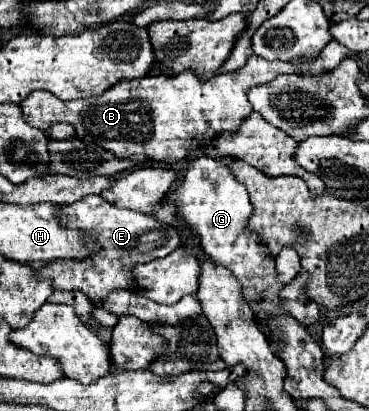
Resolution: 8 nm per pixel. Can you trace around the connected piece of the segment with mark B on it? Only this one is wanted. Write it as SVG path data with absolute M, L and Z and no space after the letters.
M331 41L319 55L319 59L315 59L311 65L293 65L293 63L281 63L281 61L265 61L257 55L249 57L249 61L245 63L243 69L233 71L233 73L225 73L225 75L215 75L209 81L201 83L197 73L179 73L175 77L167 77L163 73L159 75L145 75L139 79L131 79L131 81L119 81L117 85L113 85L113 89L107 89L105 93L97 95L97 97L85 97L85 99L75 99L75 101L61 101L57 97L53 97L51 93L45 91L33 91L25 101L21 101L21 111L23 117L29 125L33 125L35 129L43 129L43 133L55 125L55 123L69 123L75 127L75 137L101 145L103 149L107 149L109 153L113 153L115 157L133 157L133 155L145 155L151 161L161 161L161 163L177 163L181 159L185 159L185 155L189 153L191 147L199 145L199 143L207 143L213 141L215 137L219 137L225 131L235 131L241 121L253 111L247 99L247 89L253 85L261 85L261 83L269 83L277 77L277 73L311 73L311 75L319 75L321 71L329 71L333 67L339 65L341 59L353 55L347 47L339 45L337 41Z

